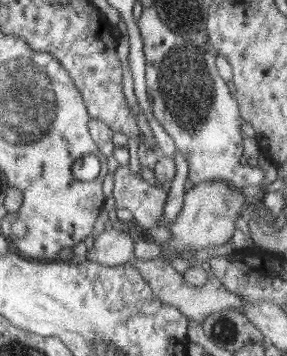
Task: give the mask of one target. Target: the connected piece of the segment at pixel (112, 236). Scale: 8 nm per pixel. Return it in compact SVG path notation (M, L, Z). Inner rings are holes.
M115 229L101 233L92 249L86 251L86 261L94 261L101 265L121 265L129 263L133 257L133 239L126 231L117 232Z

